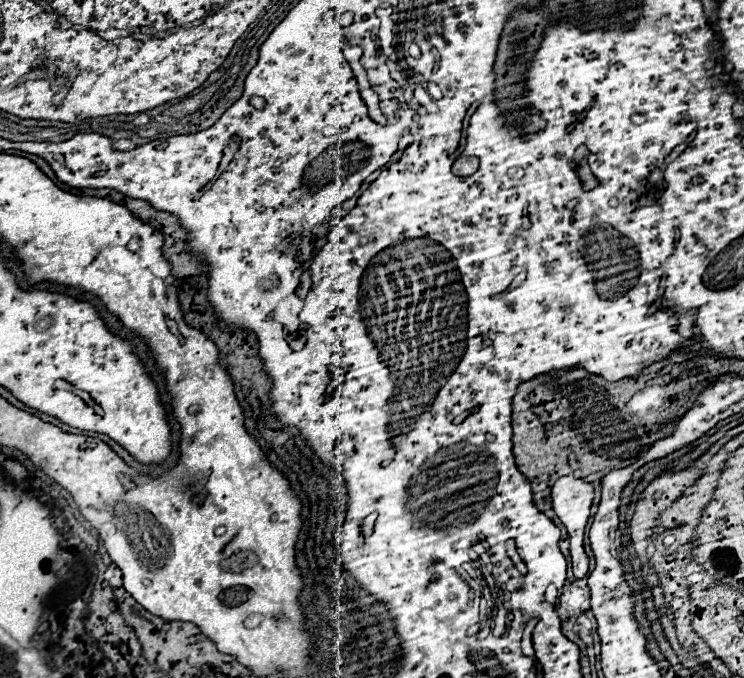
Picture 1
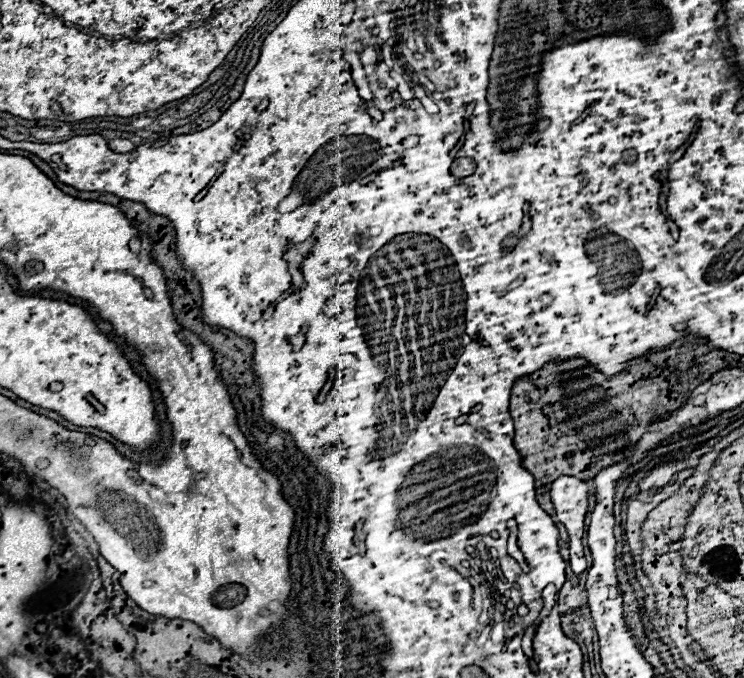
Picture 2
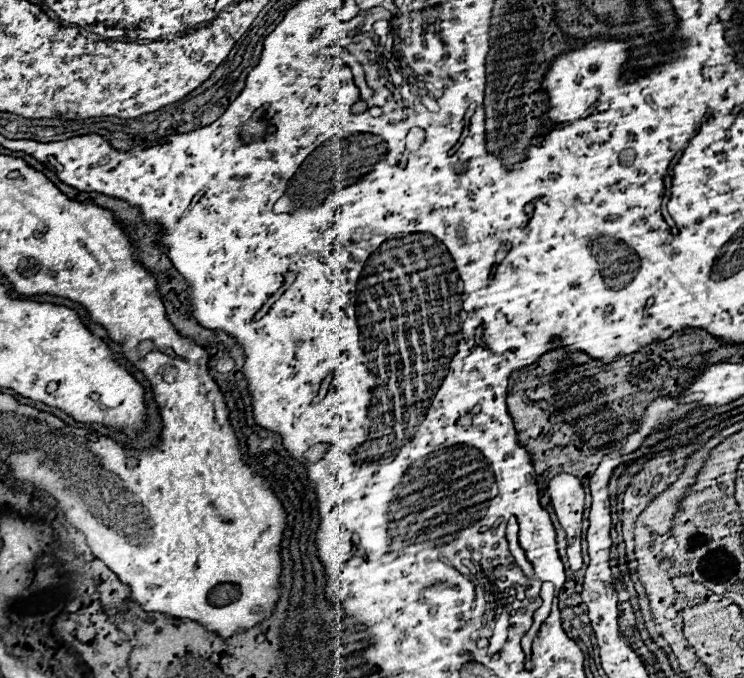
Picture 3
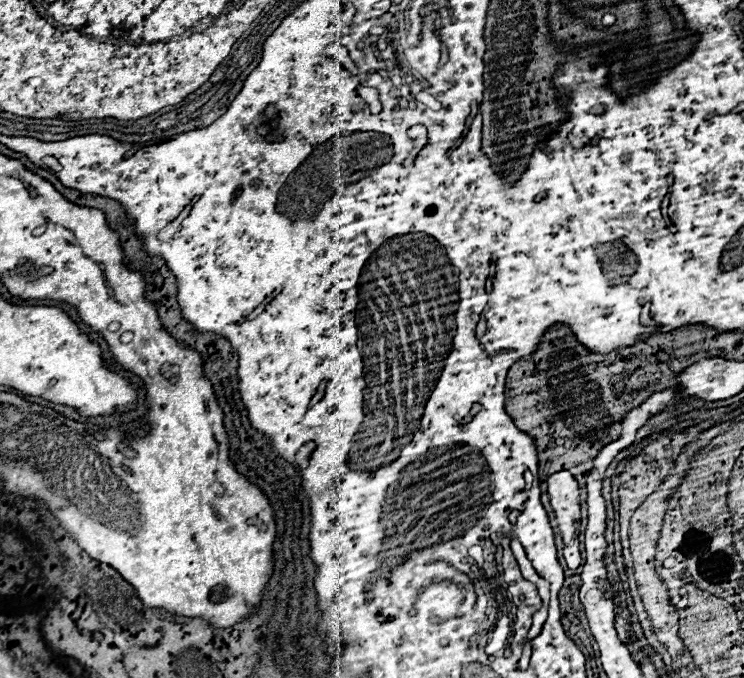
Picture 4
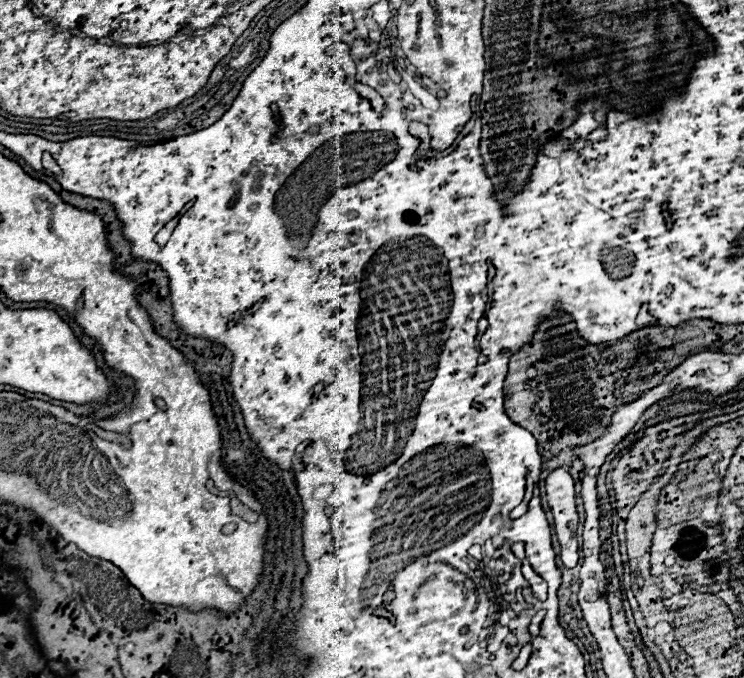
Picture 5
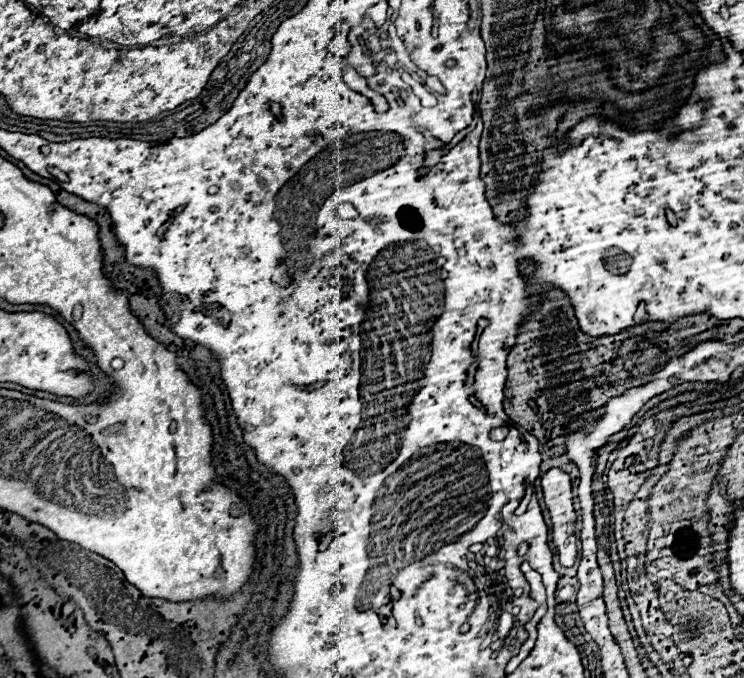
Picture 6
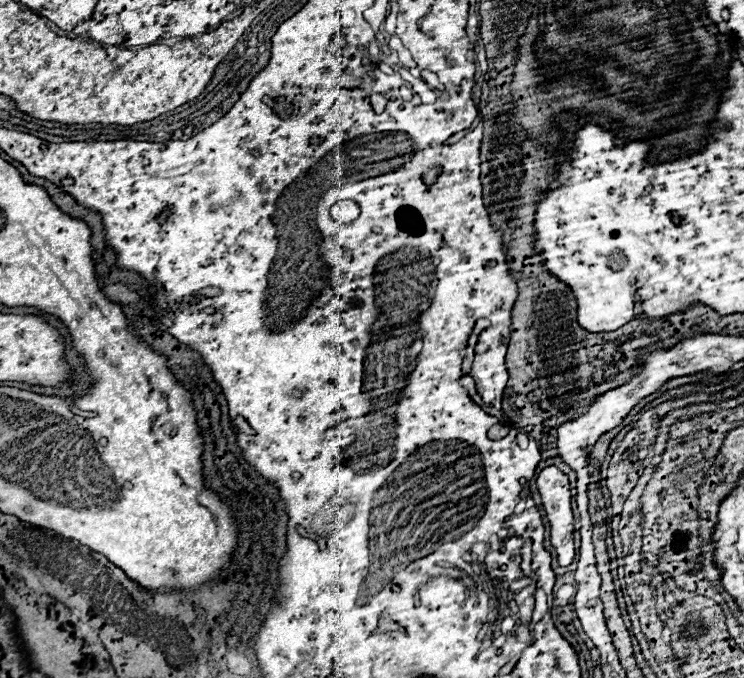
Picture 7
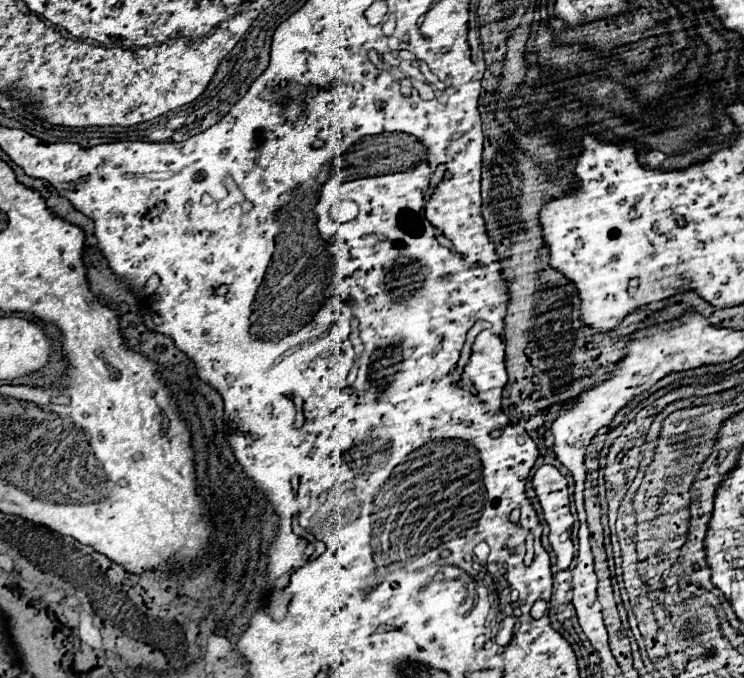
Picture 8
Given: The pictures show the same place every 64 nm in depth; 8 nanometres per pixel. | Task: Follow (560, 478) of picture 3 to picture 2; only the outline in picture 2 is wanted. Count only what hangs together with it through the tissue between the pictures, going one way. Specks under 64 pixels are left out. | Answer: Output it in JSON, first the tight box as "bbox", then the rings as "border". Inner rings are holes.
{"bbox":[550,476,588,574],"border":[[[560,476],[550,486],[552,504],[558,520],[566,526],[570,534],[570,566],[574,574],[586,570],[582,534],[584,534],[584,514],[588,512],[588,486],[574,476]]]}

